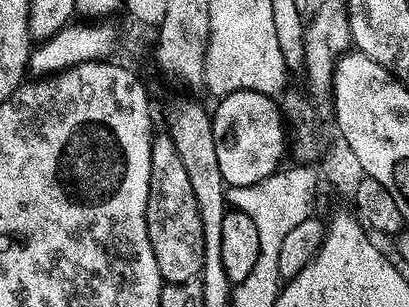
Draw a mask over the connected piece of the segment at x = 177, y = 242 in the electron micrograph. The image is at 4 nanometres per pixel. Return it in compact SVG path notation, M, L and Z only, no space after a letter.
M165 131L154 136L151 147L151 179L145 222L147 239L151 239L151 251L155 251L162 282L185 284L198 280L203 267L203 219L199 219L195 191L191 189L191 179L187 179L183 159L179 159L173 138Z

